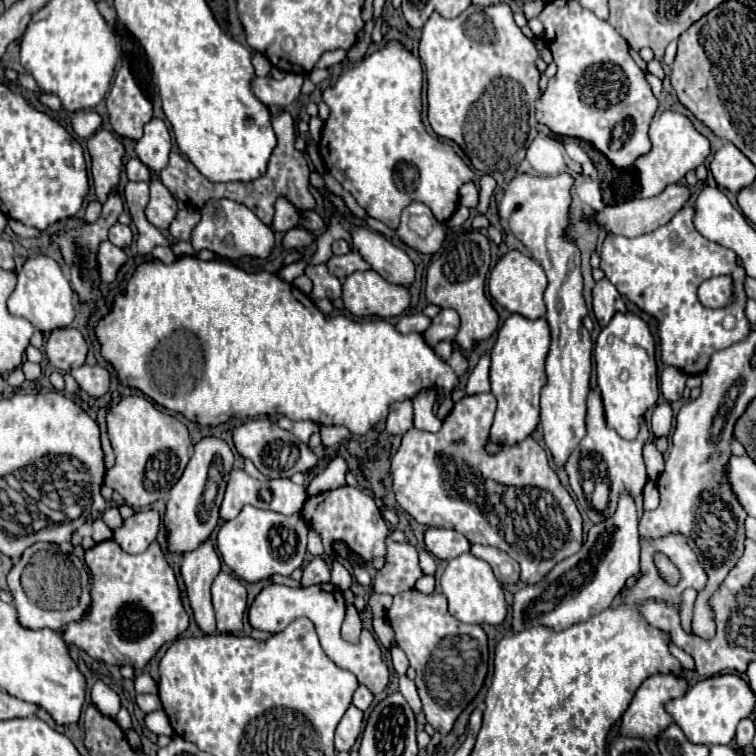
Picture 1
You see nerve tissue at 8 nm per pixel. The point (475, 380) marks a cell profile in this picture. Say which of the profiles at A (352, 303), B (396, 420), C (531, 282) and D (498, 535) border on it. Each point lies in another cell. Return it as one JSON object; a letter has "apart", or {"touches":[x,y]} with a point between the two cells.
{"A":"apart","B":"apart","C":"apart","D":{"touches":[478,393]}}

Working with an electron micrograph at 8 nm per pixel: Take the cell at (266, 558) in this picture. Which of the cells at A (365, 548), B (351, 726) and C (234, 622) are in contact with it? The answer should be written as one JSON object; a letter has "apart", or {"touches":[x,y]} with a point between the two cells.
{"A":{"touches":[304,521]},"B":"apart","C":{"touches":[235,575]}}

